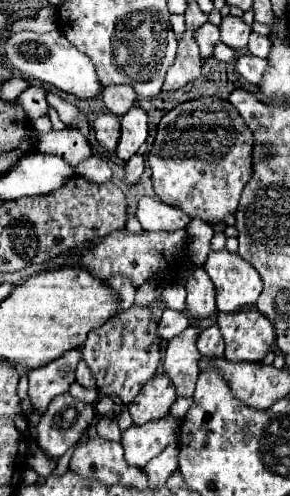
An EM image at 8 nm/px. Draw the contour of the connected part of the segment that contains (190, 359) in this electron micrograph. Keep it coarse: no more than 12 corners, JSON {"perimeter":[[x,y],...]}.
{"perimeter":[[200,329],[170,339],[164,373],[180,397],[190,397],[200,375]]}

